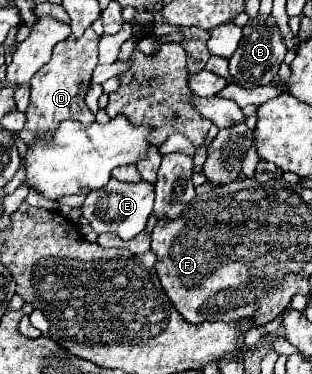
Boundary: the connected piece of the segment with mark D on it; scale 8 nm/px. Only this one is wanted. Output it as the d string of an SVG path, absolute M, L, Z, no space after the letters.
M88 29L84 37L66 39L56 45L48 65L44 65L36 73L36 77L32 77L32 95L26 109L26 123L16 133L18 139L22 139L24 143L32 143L42 131L54 131L62 119L74 119L86 125L94 121L92 111L84 103L84 97L90 87L92 71L98 65L98 41L100 37L92 29Z

